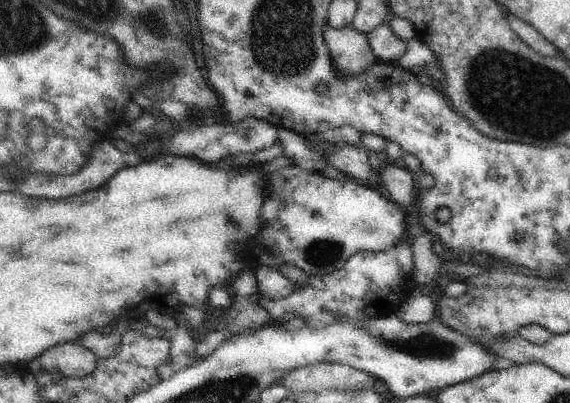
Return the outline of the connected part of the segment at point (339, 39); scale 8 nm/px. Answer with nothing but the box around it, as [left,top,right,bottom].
[323,24,378,79]

